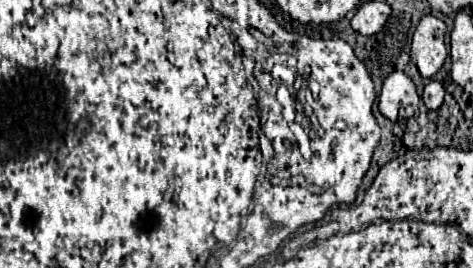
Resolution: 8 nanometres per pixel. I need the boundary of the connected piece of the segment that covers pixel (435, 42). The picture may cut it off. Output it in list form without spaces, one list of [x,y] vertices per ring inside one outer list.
[[[424,16],[414,32],[410,56],[412,62],[418,66],[422,78],[426,80],[440,70],[440,66],[448,56],[444,34],[446,34],[446,24],[436,16]]]

